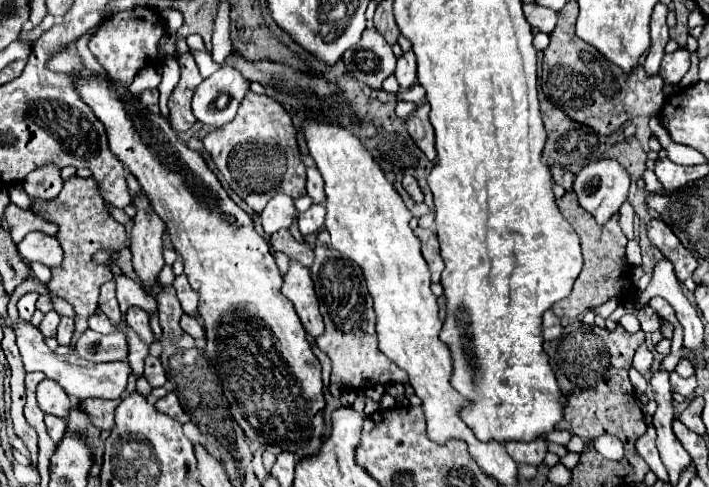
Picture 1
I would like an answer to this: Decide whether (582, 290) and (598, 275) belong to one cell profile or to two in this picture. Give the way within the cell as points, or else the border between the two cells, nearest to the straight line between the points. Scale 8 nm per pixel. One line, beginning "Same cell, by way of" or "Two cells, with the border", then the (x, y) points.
Same cell, by way of (592, 284)

